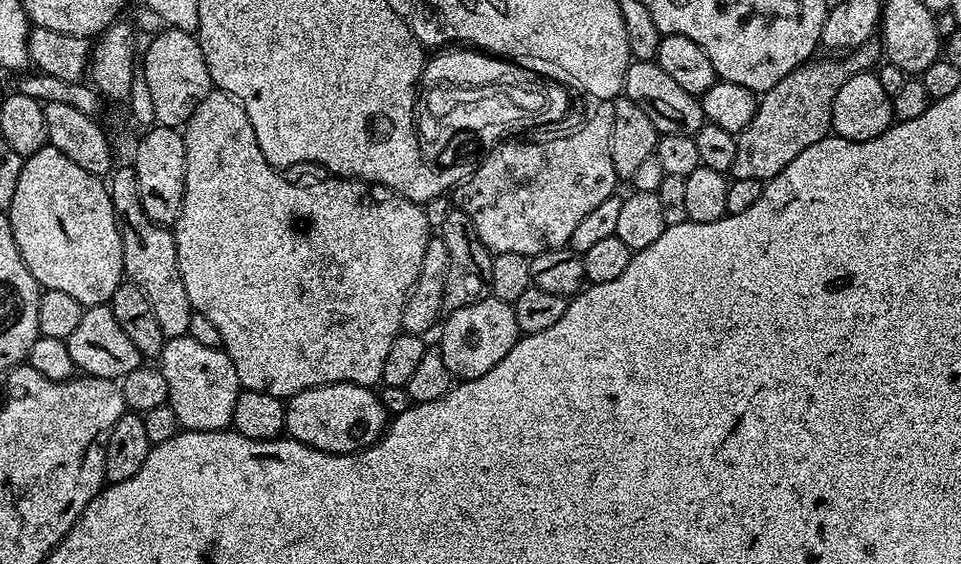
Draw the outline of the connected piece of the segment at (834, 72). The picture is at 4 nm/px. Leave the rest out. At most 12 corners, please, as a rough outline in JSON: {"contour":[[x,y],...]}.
{"contour":[[869,42],[813,58],[759,97],[731,179],[773,180],[832,132],[838,90]]}

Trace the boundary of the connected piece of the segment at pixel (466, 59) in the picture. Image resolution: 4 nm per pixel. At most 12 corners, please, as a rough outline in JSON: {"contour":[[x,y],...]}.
{"contour":[[480,50],[427,61],[418,110],[448,118],[480,98],[510,104],[512,86],[546,88],[564,116],[568,92],[549,77]]}

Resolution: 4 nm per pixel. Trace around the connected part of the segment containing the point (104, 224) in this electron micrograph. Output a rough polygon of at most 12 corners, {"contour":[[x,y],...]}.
{"contour":[[51,146],[6,211],[41,289],[108,304],[125,279],[107,183]]}

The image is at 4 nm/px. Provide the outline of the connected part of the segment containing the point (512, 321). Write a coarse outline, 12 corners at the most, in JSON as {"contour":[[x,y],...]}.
{"contour":[[495,298],[447,313],[438,341],[460,382],[494,370],[522,335]]}

